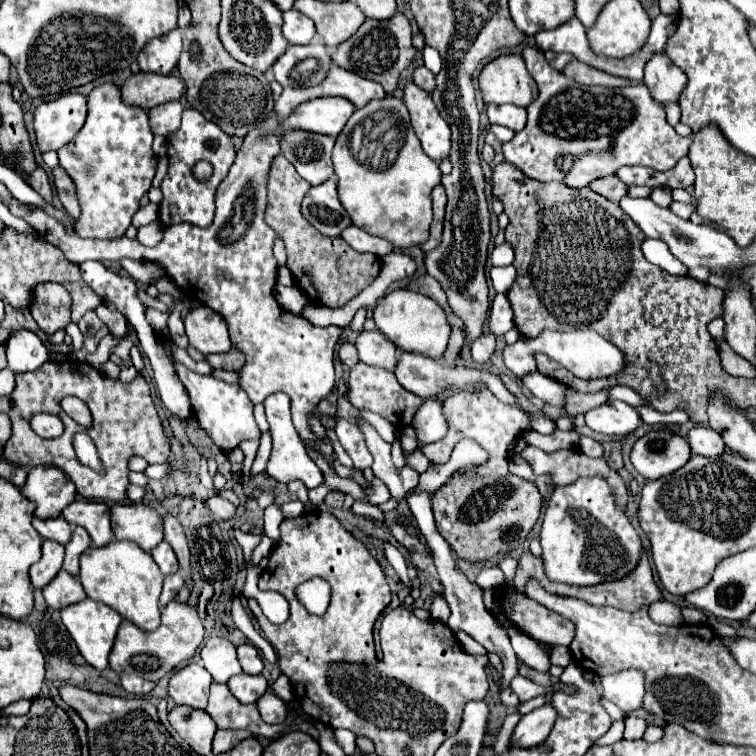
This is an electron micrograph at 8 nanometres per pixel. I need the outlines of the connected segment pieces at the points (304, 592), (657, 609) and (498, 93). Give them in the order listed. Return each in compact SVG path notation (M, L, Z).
M313 578L309 582L303 582L297 588L297 596L299 600L305 604L305 608L313 614L323 614L325 608L329 606L329 584L321 578Z
M657 600L657 604L651 604L649 606L649 616L655 622L667 624L667 626L679 626L679 624L683 624L681 608L675 606L673 602L667 602L667 600Z
M519 54L499 56L489 62L479 74L479 88L485 104L515 104L529 106L537 98L537 84L529 76Z

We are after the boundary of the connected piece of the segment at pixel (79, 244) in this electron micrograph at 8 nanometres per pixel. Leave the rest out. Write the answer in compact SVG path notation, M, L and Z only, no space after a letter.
M323 96L317 100L301 102L285 120L275 112L269 114L261 126L253 128L253 132L247 132L241 148L237 150L237 158L229 170L229 176L217 190L217 212L213 224L207 228L197 228L193 224L169 226L163 234L163 240L153 248L145 248L137 240L129 240L125 236L117 240L81 238L75 234L75 230L65 230L65 226L43 208L25 204L15 198L7 202L7 208L13 216L23 218L43 240L57 246L73 264L81 264L85 260L121 258L161 264L167 276L183 290L185 296L213 308L229 324L233 348L247 356L247 364L239 370L239 386L247 392L251 402L259 404L273 392L285 392L291 398L293 424L299 436L303 440L315 442L319 450L331 460L331 444L317 440L311 434L307 414L313 412L319 400L325 398L335 384L333 356L343 328L313 326L305 318L285 312L277 304L277 262L273 258L273 242L277 234L265 224L263 216L267 206L269 164L275 156L281 154L281 136L289 128L337 136L353 112L355 106L349 100Z

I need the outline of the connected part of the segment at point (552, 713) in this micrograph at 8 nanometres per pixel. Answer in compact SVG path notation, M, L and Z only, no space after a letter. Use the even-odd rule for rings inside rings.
M543 704L541 708L531 710L515 726L513 742L521 748L541 744L549 736L555 720L557 720L557 710L553 708L553 704Z

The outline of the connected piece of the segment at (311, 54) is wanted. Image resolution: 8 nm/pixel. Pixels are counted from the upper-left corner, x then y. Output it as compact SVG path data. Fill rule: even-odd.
M323 44L289 46L287 52L273 64L275 80L281 86L309 88L317 86L331 66L331 58Z

